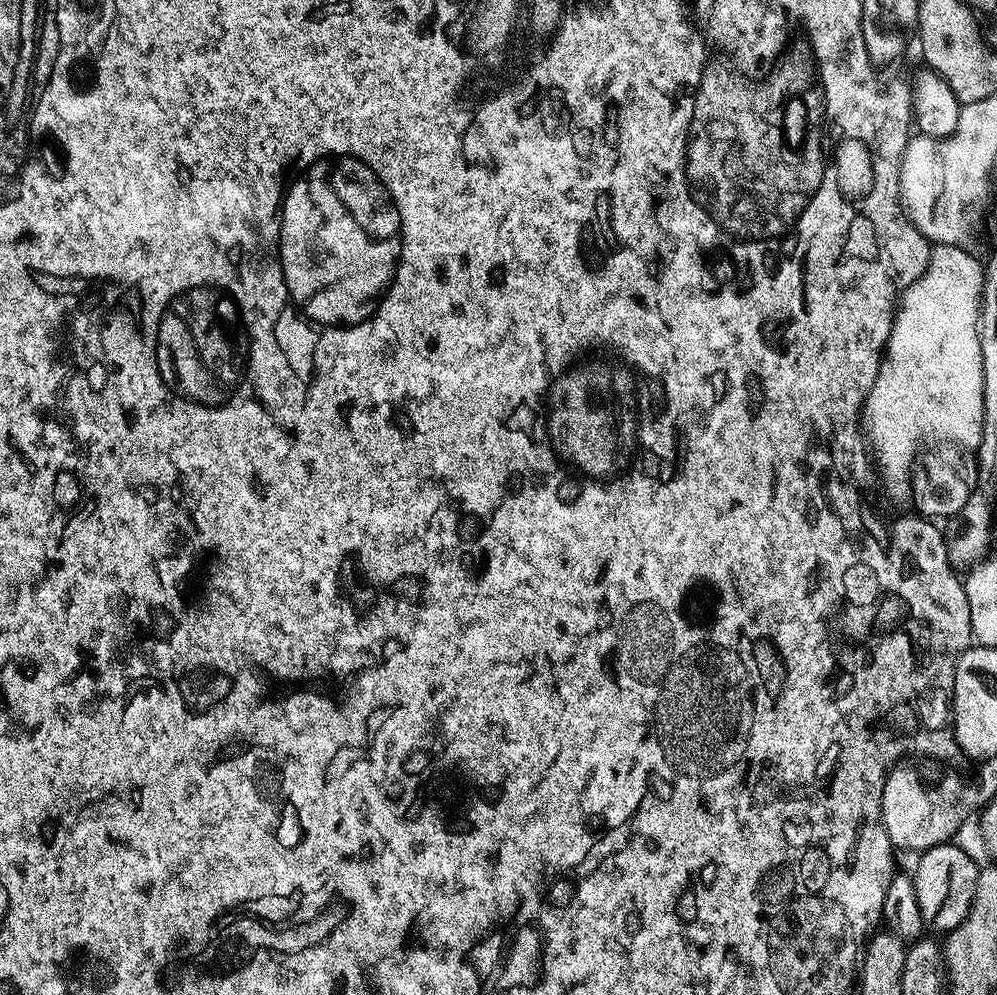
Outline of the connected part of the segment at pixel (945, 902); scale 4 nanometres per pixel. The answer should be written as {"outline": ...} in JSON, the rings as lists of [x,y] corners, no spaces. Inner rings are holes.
{"outline":[[[947,842],[921,851],[918,858],[920,861],[916,864],[914,879],[922,918],[926,922],[936,920],[937,926],[945,927],[944,929],[961,924],[972,909],[981,865],[976,864],[975,858],[966,849],[959,848],[956,842]]]}

